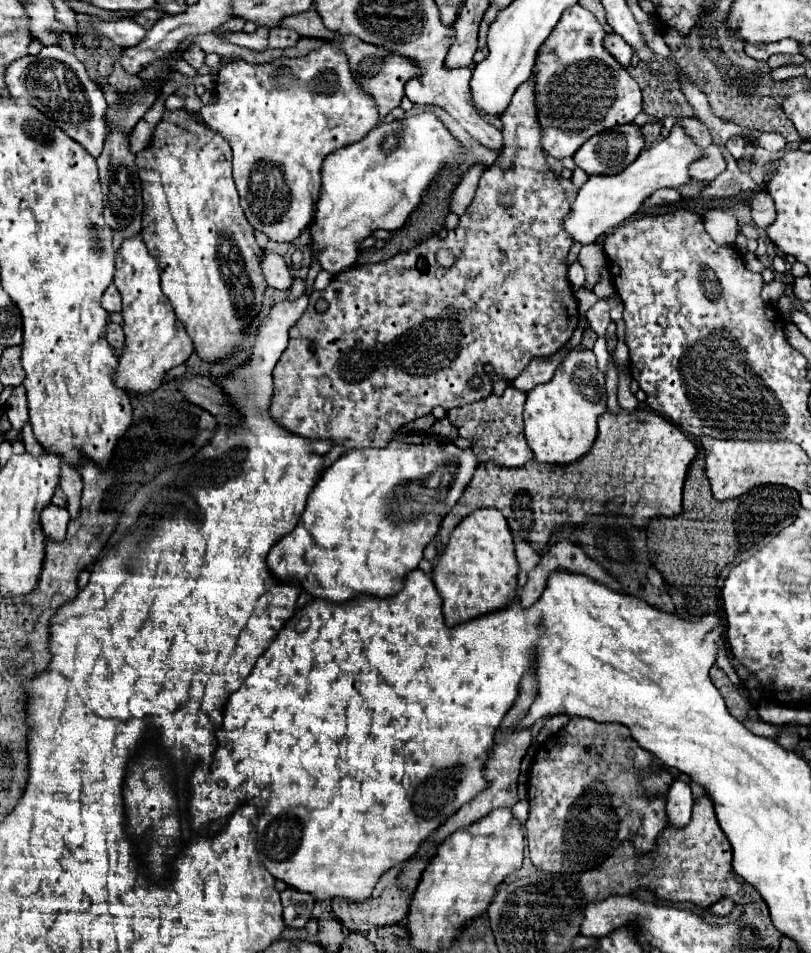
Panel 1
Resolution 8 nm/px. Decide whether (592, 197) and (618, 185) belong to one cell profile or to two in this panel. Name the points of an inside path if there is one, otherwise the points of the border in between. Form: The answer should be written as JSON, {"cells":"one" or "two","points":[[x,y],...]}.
{"cells":"one","points":[[603,187]]}

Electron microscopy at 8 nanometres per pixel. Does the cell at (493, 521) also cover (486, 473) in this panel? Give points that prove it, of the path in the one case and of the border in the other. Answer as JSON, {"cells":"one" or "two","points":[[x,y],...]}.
{"cells":"two","points":[[444,548],[449,543],[453,530],[461,523],[461,520],[483,508],[492,508],[503,514],[514,536],[514,541]]}

